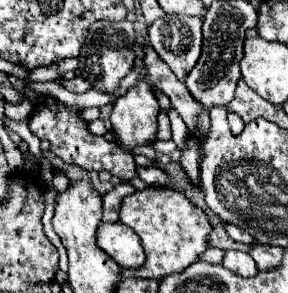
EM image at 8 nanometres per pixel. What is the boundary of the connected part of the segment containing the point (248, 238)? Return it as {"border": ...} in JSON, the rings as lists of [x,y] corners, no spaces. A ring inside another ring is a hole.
{"border":[[[224,225],[224,227],[226,227],[226,233],[228,233],[236,243],[246,243],[246,245],[254,243],[254,239],[252,239],[252,235],[250,235],[248,231],[242,231],[242,229],[236,227],[236,225]]]}

